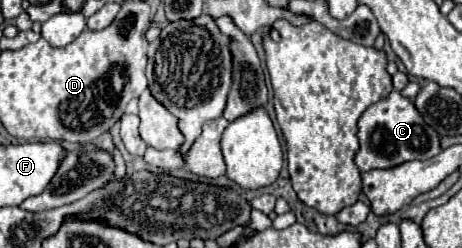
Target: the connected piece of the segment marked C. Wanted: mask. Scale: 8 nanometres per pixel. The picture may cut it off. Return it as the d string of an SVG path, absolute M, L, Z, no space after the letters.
M393 90L385 100L379 100L371 108L367 108L367 112L361 116L359 142L361 148L355 156L355 164L361 172L375 168L393 168L409 160L427 160L441 152L437 132L429 124L425 124L413 102L403 98L397 90Z

